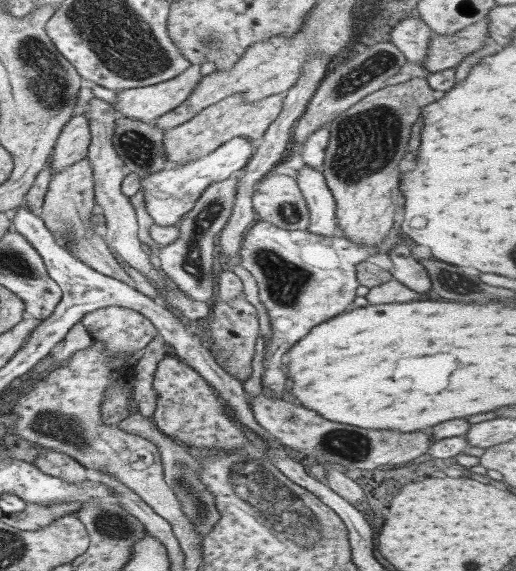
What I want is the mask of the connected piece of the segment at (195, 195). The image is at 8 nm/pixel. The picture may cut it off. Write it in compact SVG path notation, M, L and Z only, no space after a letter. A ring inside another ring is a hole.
M235 137L187 164L167 166L159 172L139 177L138 185L143 191L144 207L147 214L159 226L177 225L178 220L195 204L207 185L230 178L231 175L238 174L245 167L254 153L255 145L256 142L251 142L248 138Z

